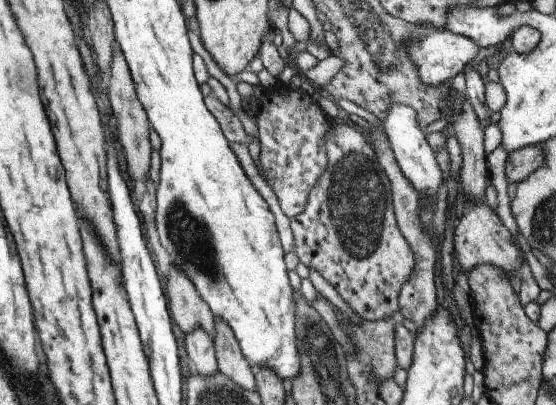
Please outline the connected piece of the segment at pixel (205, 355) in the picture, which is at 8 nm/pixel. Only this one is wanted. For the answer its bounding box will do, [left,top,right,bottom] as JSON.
[186,327,218,377]

